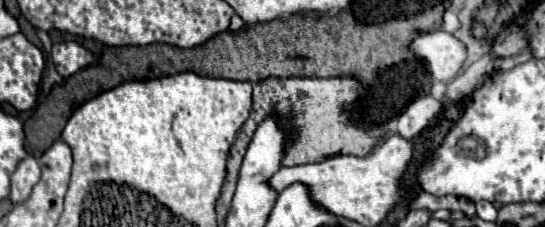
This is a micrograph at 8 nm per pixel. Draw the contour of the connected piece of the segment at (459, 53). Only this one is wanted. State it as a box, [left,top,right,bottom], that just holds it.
[411,32,467,80]

